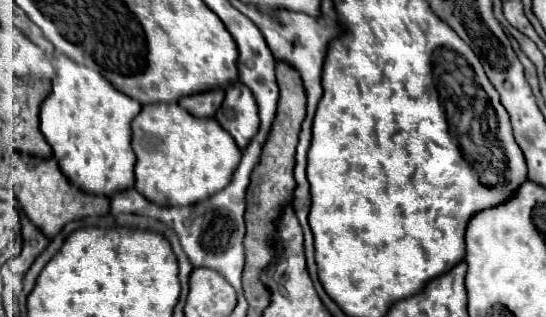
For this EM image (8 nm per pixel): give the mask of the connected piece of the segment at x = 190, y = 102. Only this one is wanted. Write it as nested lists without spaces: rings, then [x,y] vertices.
[[[210,89],[210,91],[204,91],[204,93],[198,93],[198,95],[188,95],[188,97],[182,97],[178,103],[190,111],[192,115],[196,117],[214,117],[216,115],[216,109],[220,107],[224,99],[224,91],[220,89]]]

